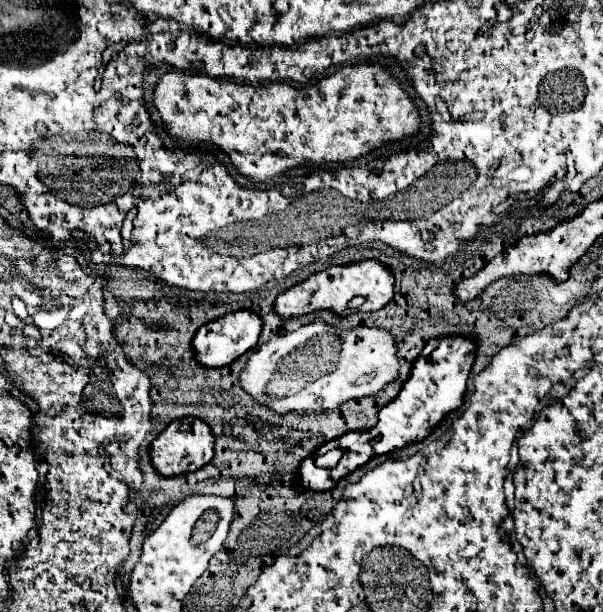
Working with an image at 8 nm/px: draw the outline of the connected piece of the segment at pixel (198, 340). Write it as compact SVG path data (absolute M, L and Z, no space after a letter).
M233 311L215 321L205 323L193 339L197 361L205 367L223 367L233 363L237 357L241 357L243 353L251 351L257 345L261 327L263 327L263 319L255 311Z

